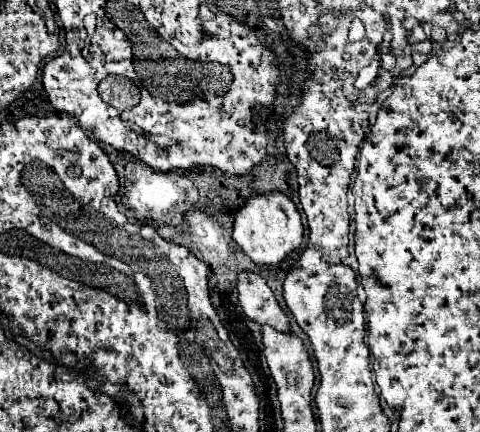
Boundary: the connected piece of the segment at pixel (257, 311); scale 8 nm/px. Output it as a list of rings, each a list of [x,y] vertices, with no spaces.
[[[254,272],[238,274],[238,300],[248,318],[254,322],[270,324],[278,330],[288,330],[290,320],[286,312],[280,308],[274,292],[266,284],[266,280]]]

